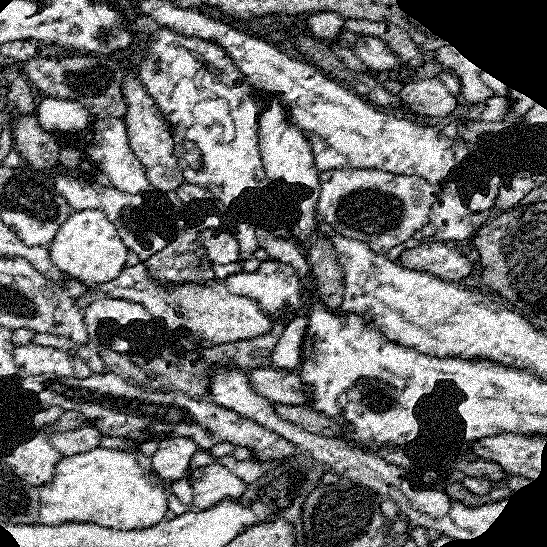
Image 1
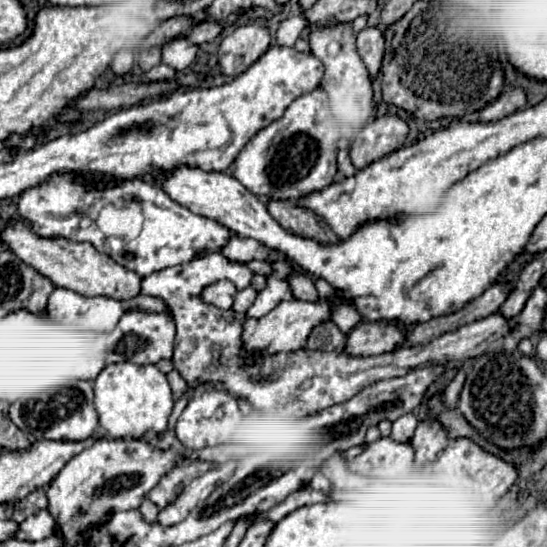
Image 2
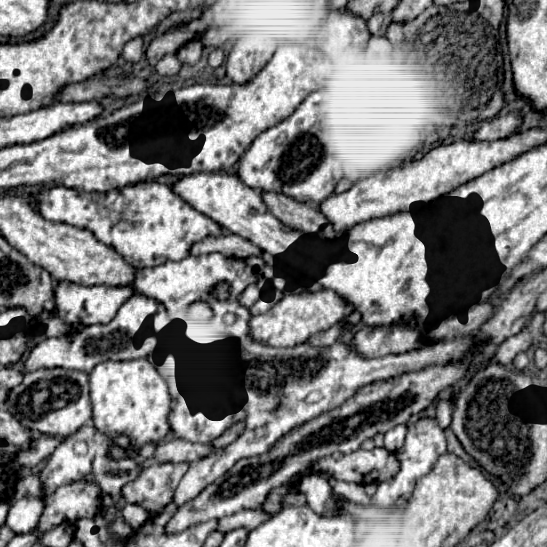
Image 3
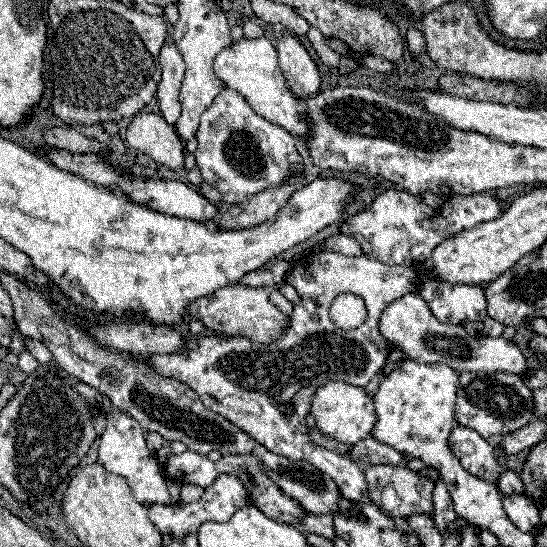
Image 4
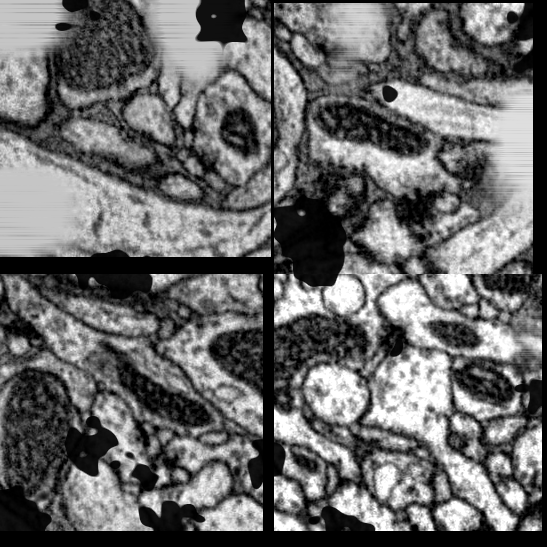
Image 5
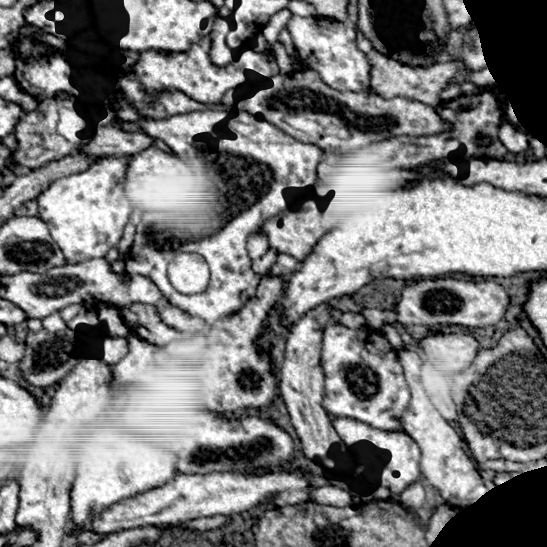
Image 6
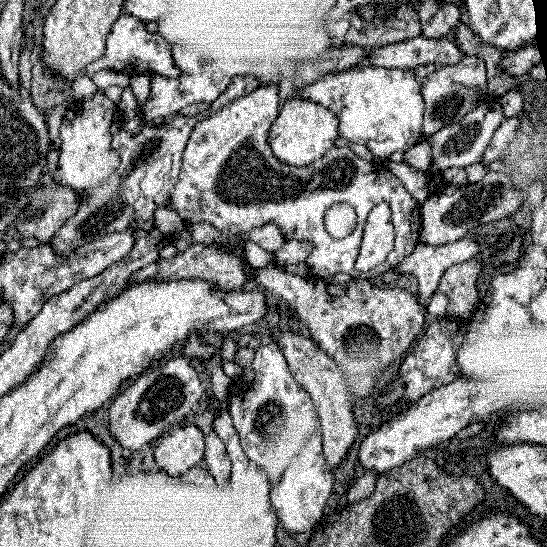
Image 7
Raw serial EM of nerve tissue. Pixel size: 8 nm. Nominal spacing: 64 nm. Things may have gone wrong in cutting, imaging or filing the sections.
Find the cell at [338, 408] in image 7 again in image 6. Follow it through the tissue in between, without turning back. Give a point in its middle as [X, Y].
[301, 391]

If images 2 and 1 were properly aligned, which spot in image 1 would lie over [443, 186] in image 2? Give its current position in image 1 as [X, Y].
[452, 341]

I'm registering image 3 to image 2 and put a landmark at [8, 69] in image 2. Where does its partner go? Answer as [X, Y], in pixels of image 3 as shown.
[19, 56]

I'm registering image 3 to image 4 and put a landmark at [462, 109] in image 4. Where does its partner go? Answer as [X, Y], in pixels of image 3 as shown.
[84, 109]

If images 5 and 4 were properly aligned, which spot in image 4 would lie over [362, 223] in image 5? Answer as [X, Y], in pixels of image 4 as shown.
[377, 220]

